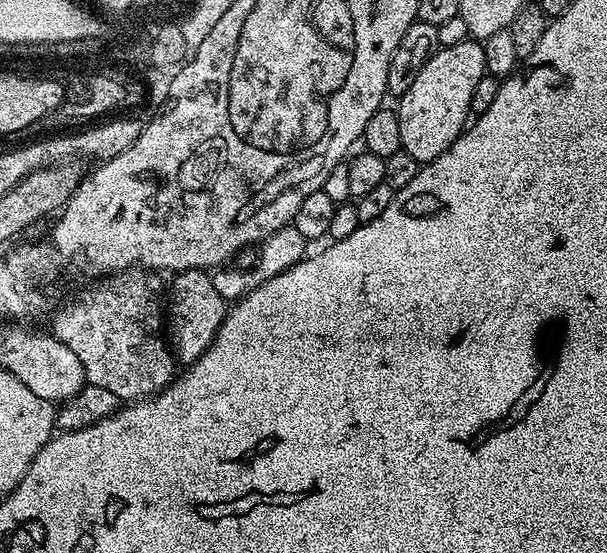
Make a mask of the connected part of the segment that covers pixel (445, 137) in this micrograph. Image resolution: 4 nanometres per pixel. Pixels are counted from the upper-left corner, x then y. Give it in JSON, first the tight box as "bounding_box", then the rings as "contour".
{"bounding_box":[395,38,486,166],"contour":[[[469,38],[458,46],[439,47],[426,66],[414,78],[406,94],[398,97],[400,108],[395,109],[398,131],[402,134],[401,149],[417,160],[420,166],[429,164],[438,154],[450,150],[470,120],[470,98],[478,81],[485,76],[486,54],[478,39]]]}

